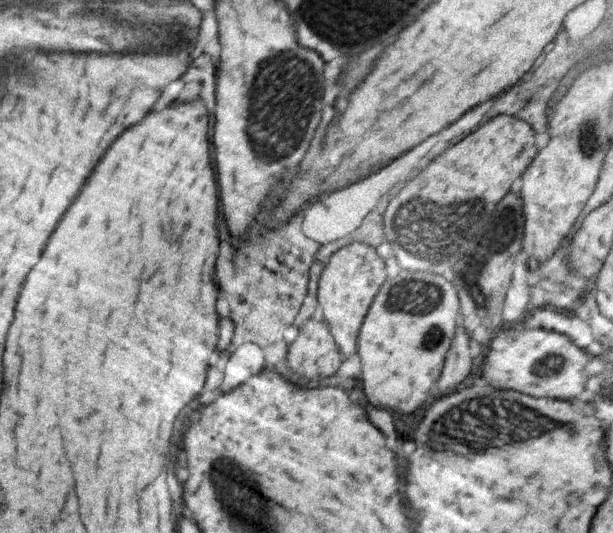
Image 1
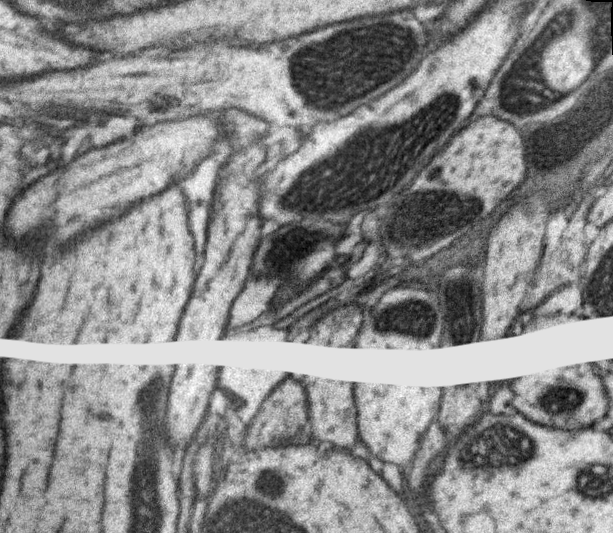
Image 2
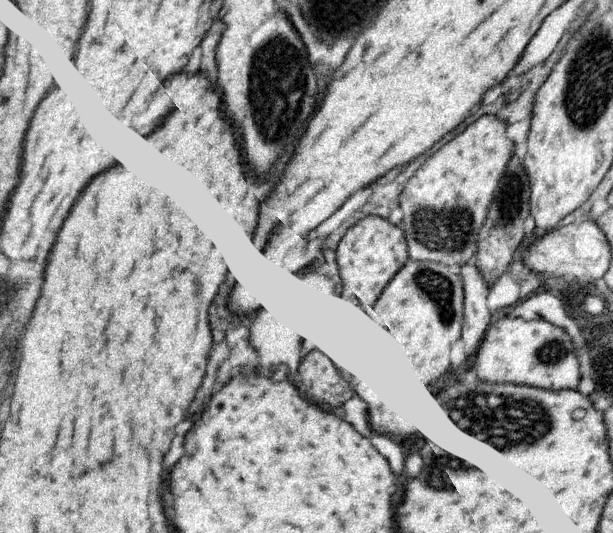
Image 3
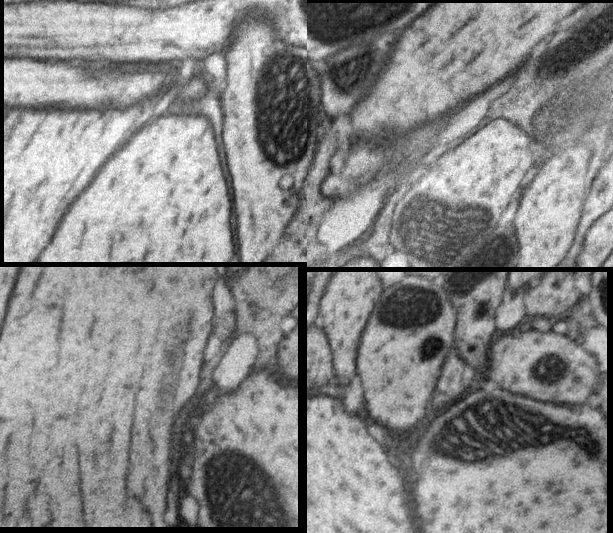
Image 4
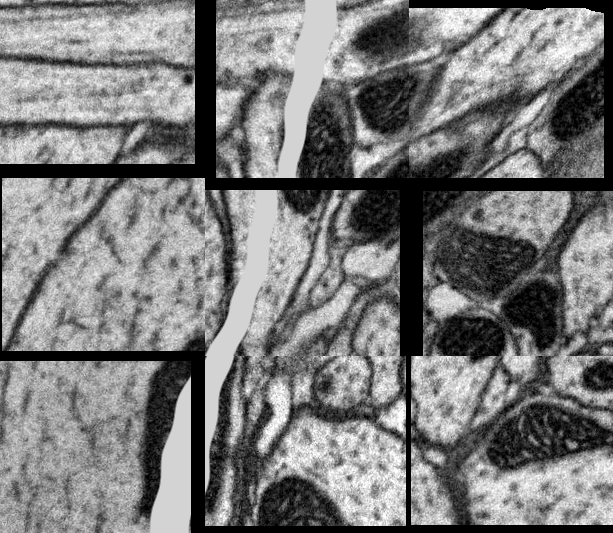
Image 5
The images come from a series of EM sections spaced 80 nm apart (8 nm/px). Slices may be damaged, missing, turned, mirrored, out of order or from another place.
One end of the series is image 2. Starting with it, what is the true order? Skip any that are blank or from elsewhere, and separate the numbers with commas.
2, 5, 4, 1, 3

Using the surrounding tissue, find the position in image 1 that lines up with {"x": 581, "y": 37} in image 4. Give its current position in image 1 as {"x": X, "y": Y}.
{"x": 592, "y": 35}

